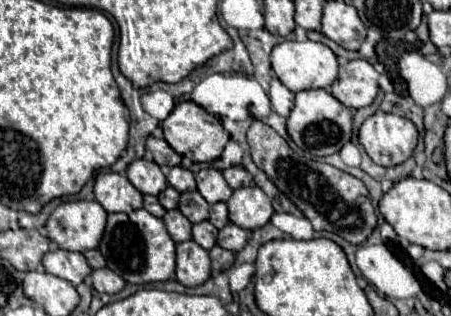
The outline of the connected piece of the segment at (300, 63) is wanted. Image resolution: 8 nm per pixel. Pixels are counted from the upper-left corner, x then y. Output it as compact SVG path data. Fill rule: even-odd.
M296 38L293 40L285 40L279 43L277 47L273 47L271 51L271 67L277 73L279 81L291 89L293 93L299 93L303 89L327 89L333 85L333 81L337 79L337 57L335 53L317 41L299 41Z

